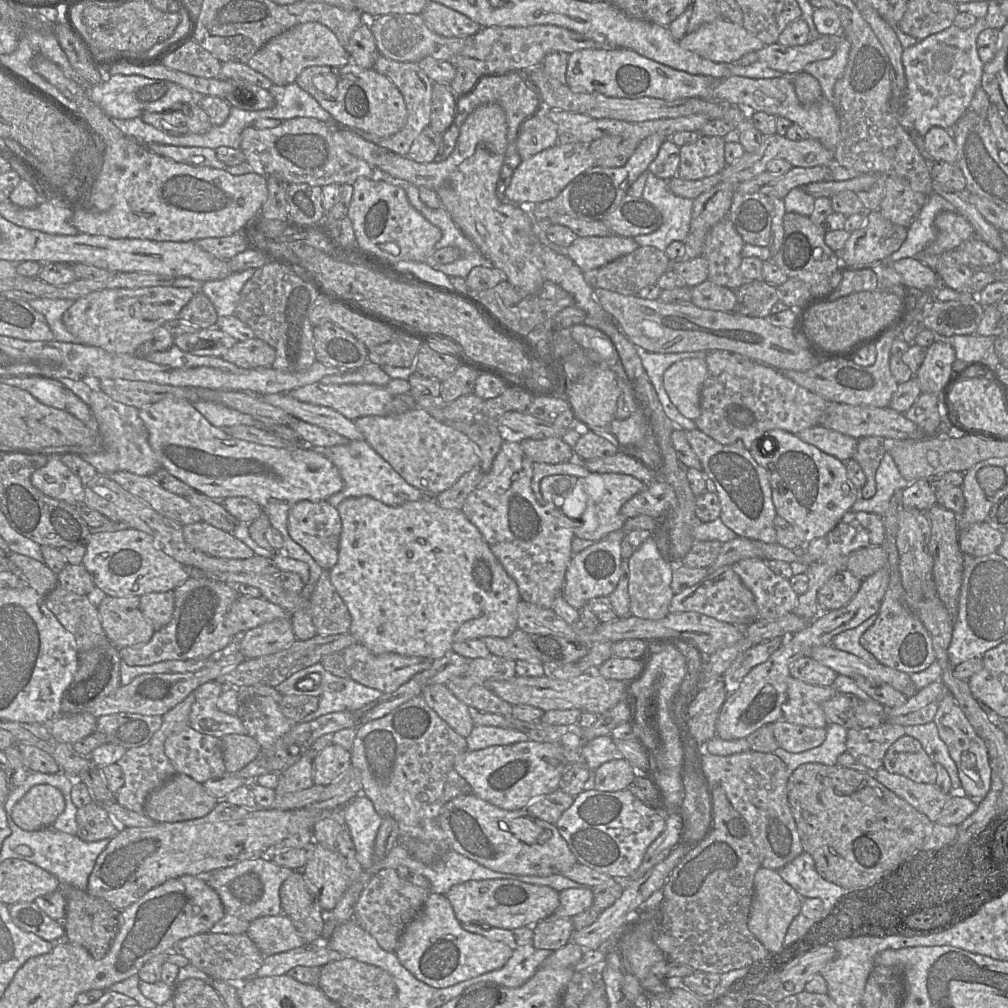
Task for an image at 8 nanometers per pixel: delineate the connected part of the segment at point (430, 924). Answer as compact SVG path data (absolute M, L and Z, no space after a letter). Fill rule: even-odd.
M430 893L422 909L403 931L395 954L416 979L434 988L447 988L500 969L513 951L503 942L490 941L464 930L445 895Z

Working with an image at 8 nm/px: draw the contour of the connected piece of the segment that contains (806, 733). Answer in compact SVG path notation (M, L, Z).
M781 719L772 724L774 737L780 748L800 753L820 746L826 738L825 728L811 728Z

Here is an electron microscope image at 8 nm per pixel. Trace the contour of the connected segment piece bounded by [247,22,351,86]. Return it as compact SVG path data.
M319 22L299 24L269 40L251 59L248 66L271 80L275 85L288 85L310 66L343 67L351 61L349 52L336 35Z

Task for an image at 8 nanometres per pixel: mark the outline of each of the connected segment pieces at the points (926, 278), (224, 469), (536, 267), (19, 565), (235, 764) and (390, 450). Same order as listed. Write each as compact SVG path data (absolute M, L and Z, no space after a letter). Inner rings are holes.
M903 258L891 265L903 278L903 286L906 288L927 290L935 288L938 284L938 276L935 270L917 258Z
M164 399L139 410L139 416L149 433L149 444L156 455L161 467L195 491L201 492L214 500L224 500L227 497L242 496L256 502L270 521L270 525L277 529L283 537L281 551L284 555L305 562L310 569L310 579L300 595L309 599L315 584L323 573L313 557L288 532L288 515L294 504L302 500L320 502L339 492L344 482L336 466L319 449L307 445L297 448L278 448L261 445L234 438L226 434L222 428L211 425L187 400Z
M498 104L481 105L469 114L460 127L459 137L451 155L443 161L429 163L419 163L408 156L401 156L364 139L348 128L341 127L338 130L332 130L332 136L336 143L351 154L365 160L374 170L381 170L385 175L406 180L417 187L424 186L434 190L454 223L490 260L493 267L501 270L505 275L505 280L513 285L522 296L530 296L536 294L545 281L544 265L540 258L540 241L534 233L534 220L528 210L517 206L518 202L503 202L496 195L496 185L500 179L504 156L509 144L507 130L505 112Z
M14 552L8 559L16 568L14 573L23 578L26 585L40 596L45 597L58 586L57 574L50 570L44 562Z
M227 734L220 740L228 773L237 773L262 752L259 743L247 734Z
M413 407L399 414L363 416L355 421L365 441L410 485L424 495L438 495L463 474L480 465L478 449L467 435L436 420L427 409Z

